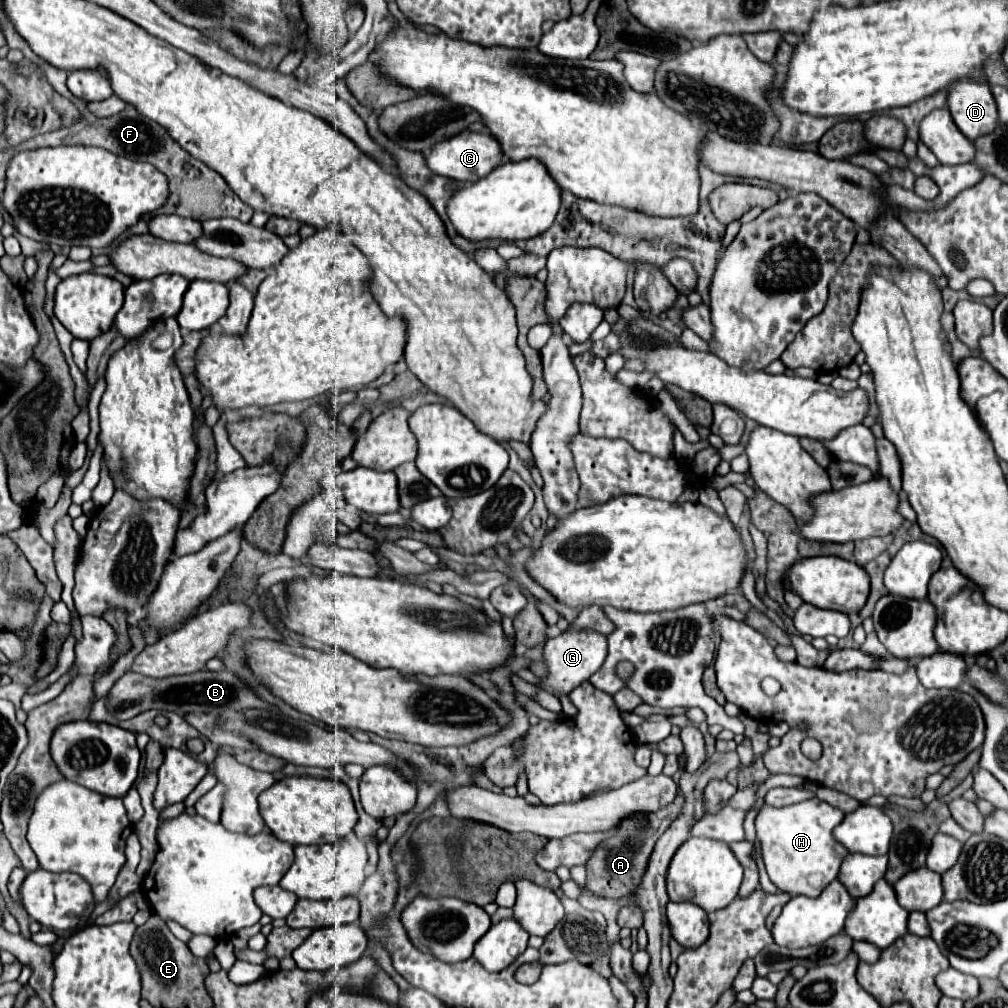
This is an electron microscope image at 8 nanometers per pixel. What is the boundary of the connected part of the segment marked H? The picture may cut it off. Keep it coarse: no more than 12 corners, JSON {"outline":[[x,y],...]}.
{"outline":[[820,799],[764,805],[756,839],[770,881],[818,897],[848,851],[844,813]]}

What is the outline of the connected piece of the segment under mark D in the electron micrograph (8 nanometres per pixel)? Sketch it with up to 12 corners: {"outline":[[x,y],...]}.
{"outline":[[970,79],[950,89],[948,109],[970,139],[998,125],[988,85]]}

